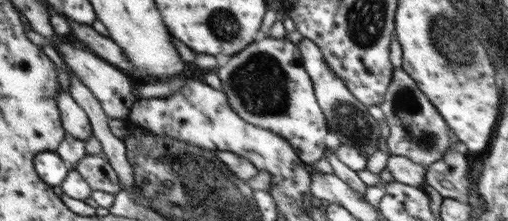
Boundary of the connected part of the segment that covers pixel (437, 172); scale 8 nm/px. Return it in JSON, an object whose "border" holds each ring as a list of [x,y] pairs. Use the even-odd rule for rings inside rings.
{"border":[[[449,129],[449,136],[451,137],[451,144],[446,152],[446,155],[443,155],[441,160],[433,162],[426,168],[425,180],[424,182],[432,186],[441,194],[443,198],[452,198],[459,202],[469,204],[469,179],[467,179],[467,162],[465,162],[465,156],[461,152],[457,151],[457,142],[460,140],[457,138],[456,134]]]}

